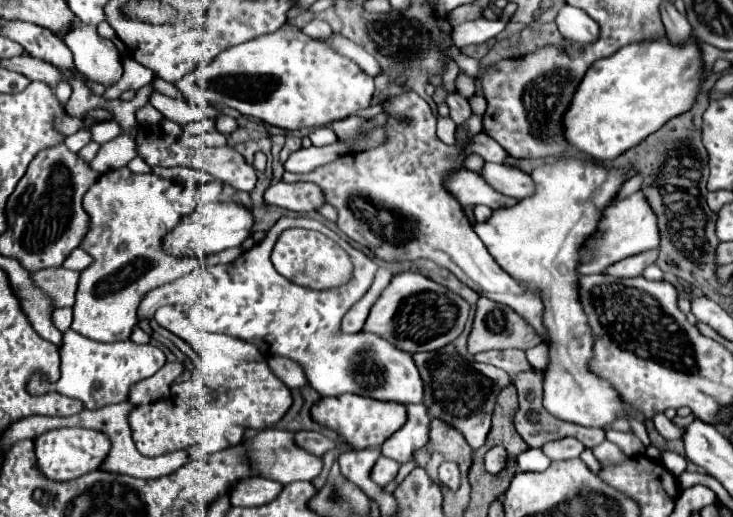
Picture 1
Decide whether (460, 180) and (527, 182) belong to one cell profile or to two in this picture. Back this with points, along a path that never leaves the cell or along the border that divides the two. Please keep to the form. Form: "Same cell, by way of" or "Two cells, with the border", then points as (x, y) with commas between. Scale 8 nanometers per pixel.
Two cells, with the border (481, 174), (482, 178), (489, 185), (491, 185), (493, 189), (496, 189), (499, 193), (502, 193), (503, 195), (514, 197), (518, 200)

